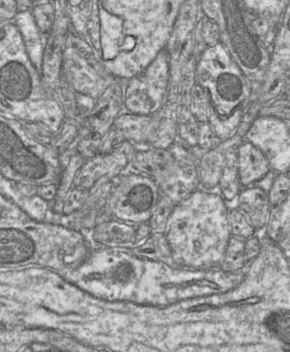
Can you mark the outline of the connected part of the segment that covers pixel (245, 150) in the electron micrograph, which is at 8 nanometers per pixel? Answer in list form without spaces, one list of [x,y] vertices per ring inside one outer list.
[[[247,140],[238,148],[239,180],[243,188],[262,179],[270,170],[264,153]]]

